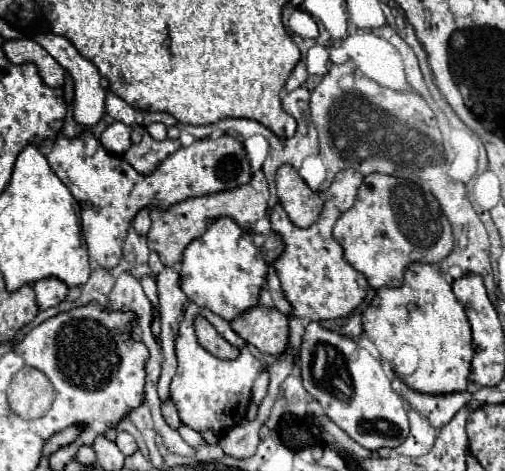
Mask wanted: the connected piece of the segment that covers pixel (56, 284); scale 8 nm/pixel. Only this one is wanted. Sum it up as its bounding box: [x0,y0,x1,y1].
[34,278,68,310]

